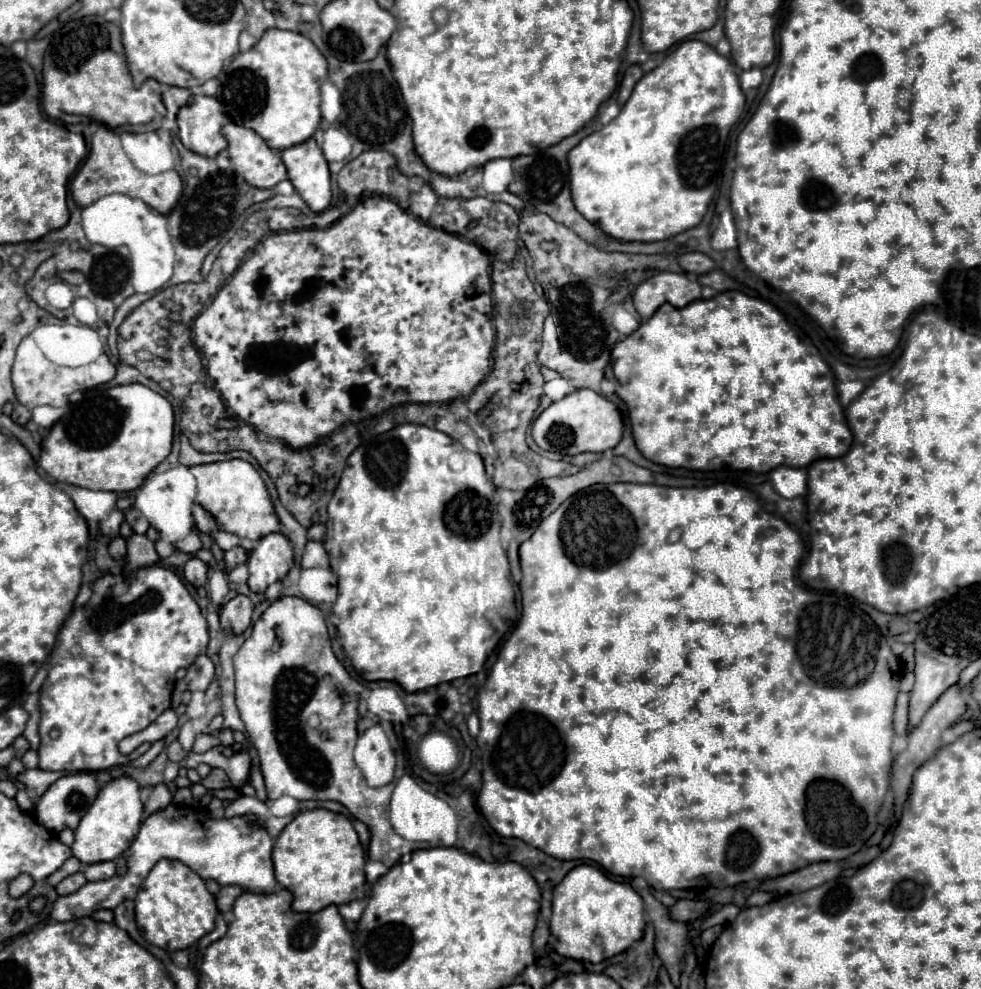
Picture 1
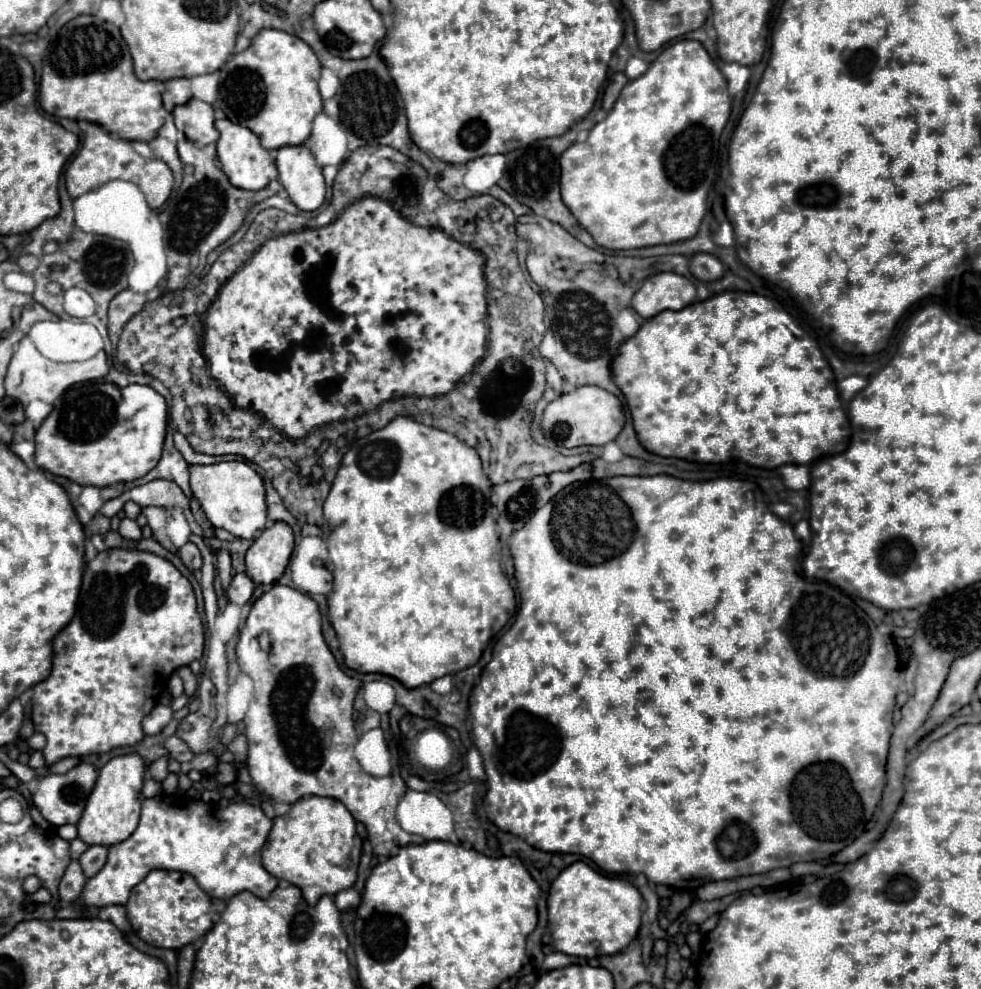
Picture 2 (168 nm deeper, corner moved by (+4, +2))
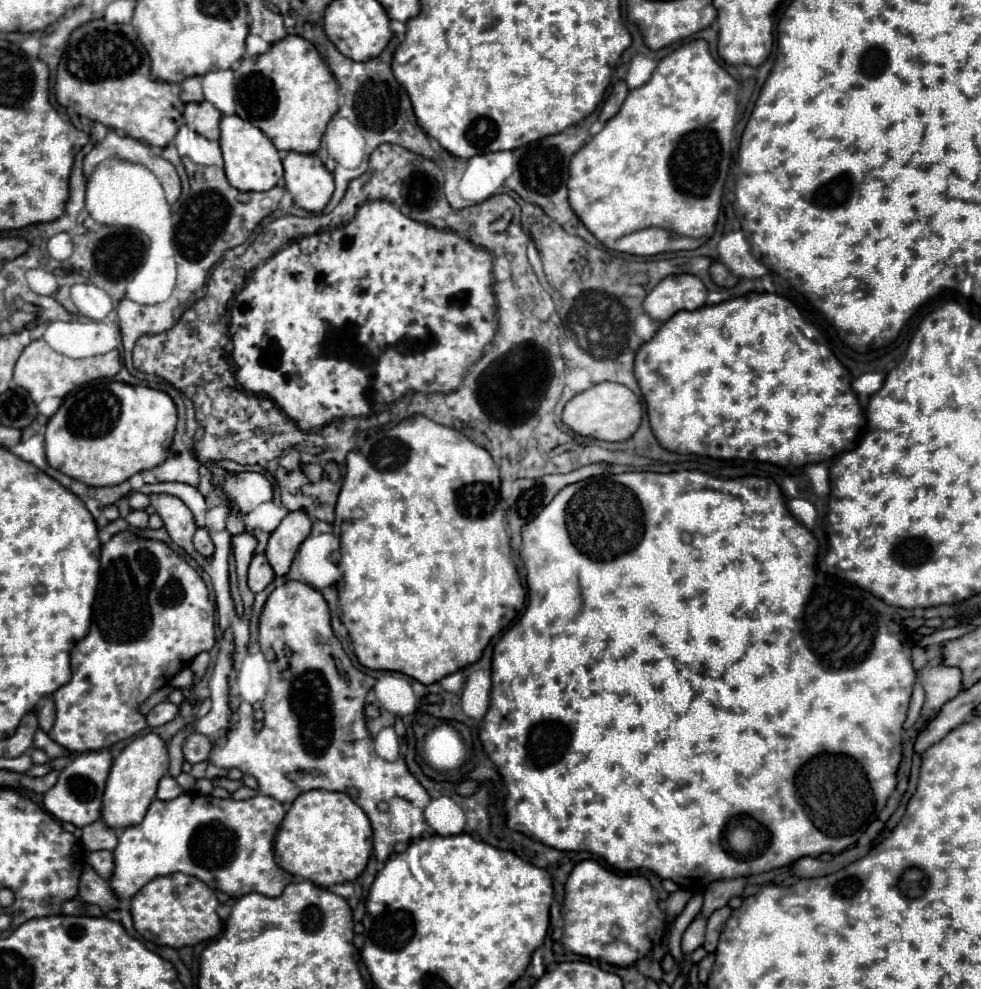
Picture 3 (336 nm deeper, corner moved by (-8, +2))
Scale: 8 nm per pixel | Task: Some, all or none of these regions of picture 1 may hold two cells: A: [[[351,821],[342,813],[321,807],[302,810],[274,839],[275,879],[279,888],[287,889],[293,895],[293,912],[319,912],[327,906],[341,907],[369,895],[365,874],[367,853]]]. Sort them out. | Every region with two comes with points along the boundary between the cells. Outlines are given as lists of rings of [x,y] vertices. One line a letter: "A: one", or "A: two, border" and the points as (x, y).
A: one

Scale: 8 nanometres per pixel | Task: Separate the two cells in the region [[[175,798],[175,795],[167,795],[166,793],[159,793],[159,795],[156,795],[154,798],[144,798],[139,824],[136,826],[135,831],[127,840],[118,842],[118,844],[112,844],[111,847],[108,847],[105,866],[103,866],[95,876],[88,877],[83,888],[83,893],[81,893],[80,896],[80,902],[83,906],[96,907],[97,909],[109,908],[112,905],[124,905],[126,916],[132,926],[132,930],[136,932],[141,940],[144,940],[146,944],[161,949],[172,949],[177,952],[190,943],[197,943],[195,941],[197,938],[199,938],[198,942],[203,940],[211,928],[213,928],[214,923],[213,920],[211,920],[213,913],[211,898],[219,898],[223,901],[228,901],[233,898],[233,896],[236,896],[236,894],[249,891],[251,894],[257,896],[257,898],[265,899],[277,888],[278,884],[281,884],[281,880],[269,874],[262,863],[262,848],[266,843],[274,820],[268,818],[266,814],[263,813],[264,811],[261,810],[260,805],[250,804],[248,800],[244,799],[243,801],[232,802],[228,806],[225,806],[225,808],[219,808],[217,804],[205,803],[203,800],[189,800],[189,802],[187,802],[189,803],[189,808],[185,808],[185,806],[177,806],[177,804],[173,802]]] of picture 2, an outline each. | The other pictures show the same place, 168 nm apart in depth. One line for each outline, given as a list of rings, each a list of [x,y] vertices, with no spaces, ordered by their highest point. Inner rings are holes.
[[[159,793],[154,798],[144,798],[139,824],[133,834],[127,840],[108,847],[105,866],[95,876],[88,877],[80,896],[83,906],[102,909],[112,905],[127,904],[133,887],[144,880],[150,870],[156,869],[185,872],[195,878],[199,887],[210,898],[219,898],[223,901],[228,901],[243,891],[249,891],[257,898],[265,899],[277,888],[278,884],[281,884],[281,880],[269,874],[262,863],[262,848],[274,820],[263,813],[260,805],[250,804],[244,799],[232,802],[225,808],[219,808],[217,804],[205,803],[203,800],[189,800],[187,802],[189,808],[185,808],[185,806],[177,806],[173,802],[175,798],[175,795],[166,793]]]
[[[150,870],[145,879],[133,887],[124,907],[137,936],[146,944],[161,949],[177,952],[190,943],[195,944],[195,940],[203,940],[214,925],[211,898],[195,878],[185,872]]]

